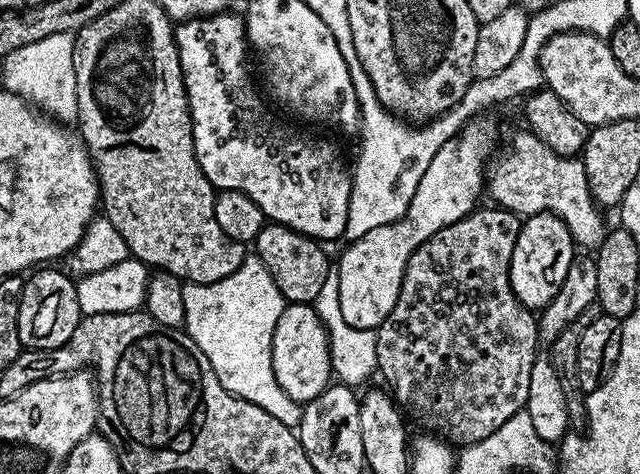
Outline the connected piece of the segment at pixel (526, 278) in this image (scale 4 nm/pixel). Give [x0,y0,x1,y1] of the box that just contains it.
[511,212,577,309]

